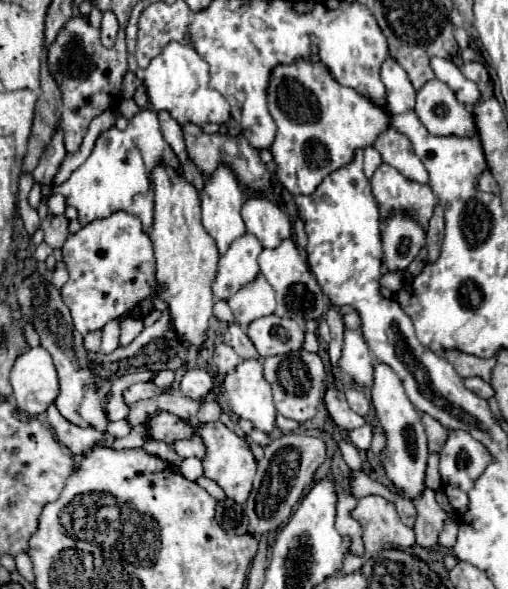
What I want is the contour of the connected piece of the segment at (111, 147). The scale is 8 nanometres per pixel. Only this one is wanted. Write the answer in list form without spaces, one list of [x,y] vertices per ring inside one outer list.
[[[141,109],[127,125],[125,131],[119,131],[115,125],[103,131],[87,161],[71,173],[71,177],[59,185],[53,187],[53,193],[61,193],[67,201],[67,205],[75,207],[79,211],[81,225],[87,225],[93,219],[109,217],[115,211],[127,211],[141,219],[143,229],[147,231],[153,225],[153,189],[151,189],[151,175],[149,167],[143,161],[141,149],[155,149],[155,163],[161,161],[163,153],[165,157],[171,157],[169,143],[163,139],[157,111],[153,109]]]

